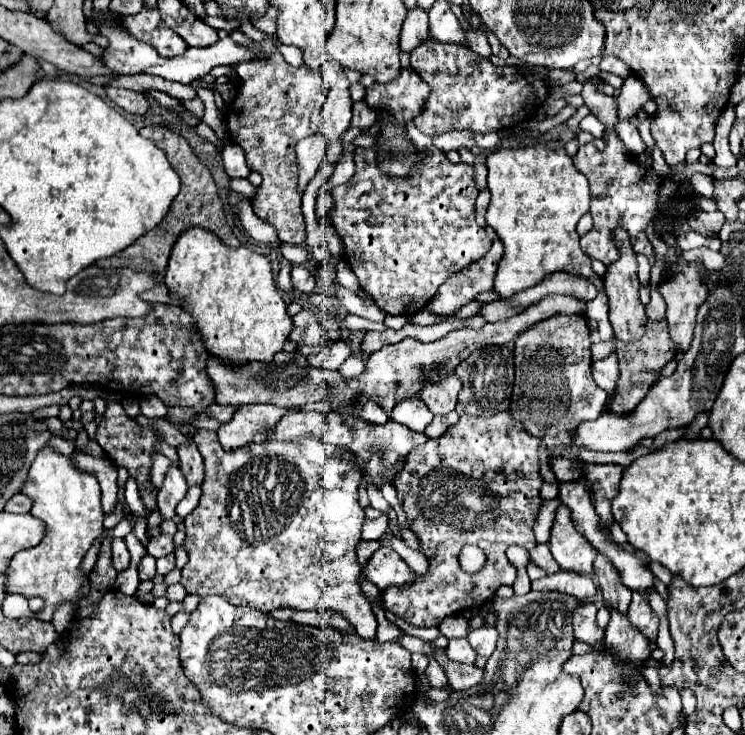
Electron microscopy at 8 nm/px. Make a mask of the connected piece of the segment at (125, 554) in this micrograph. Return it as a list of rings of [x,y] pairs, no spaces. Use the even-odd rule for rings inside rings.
[[[113,538],[111,548],[113,548],[113,566],[115,566],[115,570],[117,572],[125,570],[129,566],[129,550],[127,550],[123,538]]]

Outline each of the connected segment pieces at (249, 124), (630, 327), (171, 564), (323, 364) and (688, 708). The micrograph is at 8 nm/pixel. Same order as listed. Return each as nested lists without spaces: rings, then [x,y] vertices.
[[[231,32],[229,36],[235,42],[269,54],[267,62],[241,62],[235,66],[235,72],[241,80],[239,94],[225,112],[231,142],[245,150],[249,168],[263,176],[263,184],[251,200],[253,212],[277,228],[281,242],[303,244],[305,218],[301,212],[301,192],[297,188],[299,166],[295,144],[321,128],[321,106],[325,104],[327,88],[323,90],[321,76],[315,70],[309,70],[309,66],[289,66],[273,42],[245,42],[245,34],[241,32]]]
[[[617,230],[615,238],[617,238],[617,246],[621,246],[621,258],[613,266],[607,266],[607,274],[605,274],[605,290],[609,298],[609,322],[613,326],[617,340],[633,342],[645,334],[647,314],[639,300],[641,284],[637,278],[637,260],[633,250],[629,250],[629,242],[625,242],[625,230]]]
[[[169,554],[165,558],[157,558],[157,574],[165,576],[175,568],[175,554]]]
[[[343,338],[335,340],[333,344],[325,346],[321,352],[315,356],[309,356],[309,364],[315,368],[327,368],[327,370],[339,370],[339,366],[351,356],[351,348]]]
[[[688,688],[681,690],[680,696],[682,701],[682,714],[684,716],[689,716],[694,712],[697,703],[695,694],[693,694],[693,692]]]

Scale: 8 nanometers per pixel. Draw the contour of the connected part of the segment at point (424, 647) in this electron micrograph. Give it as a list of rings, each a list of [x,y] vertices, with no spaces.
[[[405,634],[399,642],[401,642],[409,652],[421,652],[421,654],[433,652],[433,644],[431,644],[431,642],[423,642],[423,640],[419,640],[419,638],[415,638],[415,636],[409,636],[409,634]]]

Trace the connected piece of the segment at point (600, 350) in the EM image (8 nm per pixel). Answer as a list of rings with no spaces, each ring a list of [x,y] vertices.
[[[597,342],[591,346],[591,352],[593,352],[595,360],[601,360],[601,358],[607,358],[613,352],[613,348],[615,346],[611,342]]]

